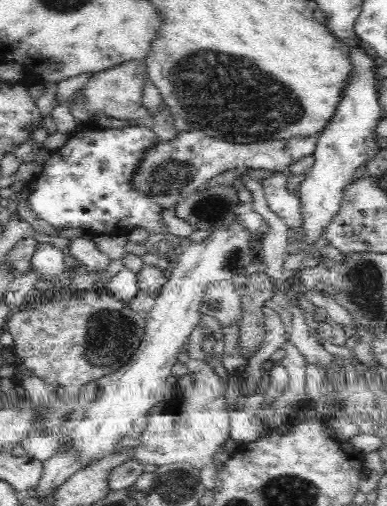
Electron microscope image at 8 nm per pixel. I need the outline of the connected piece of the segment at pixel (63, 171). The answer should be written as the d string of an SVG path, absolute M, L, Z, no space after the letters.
M148 123L145 127L98 128L94 130L98 130L98 133L94 133L94 137L90 137L90 139L76 139L76 130L71 131L70 133L67 133L67 138L64 141L63 146L50 152L50 159L46 162L46 165L44 165L42 173L39 173L39 175L32 180L34 187L32 187L32 193L30 193L28 205L32 207L32 211L34 211L40 219L48 221L52 227L58 227L58 229L79 229L84 231L84 235L90 237L100 234L110 236L127 235L127 233L136 227L143 227L150 234L162 233L162 231L164 231L161 223L163 207L158 205L155 201L152 201L145 193L143 193L143 191L137 191L137 189L131 184L132 176L135 171L138 171L143 156L146 151L154 145L154 137L156 135L152 133L150 123Z

